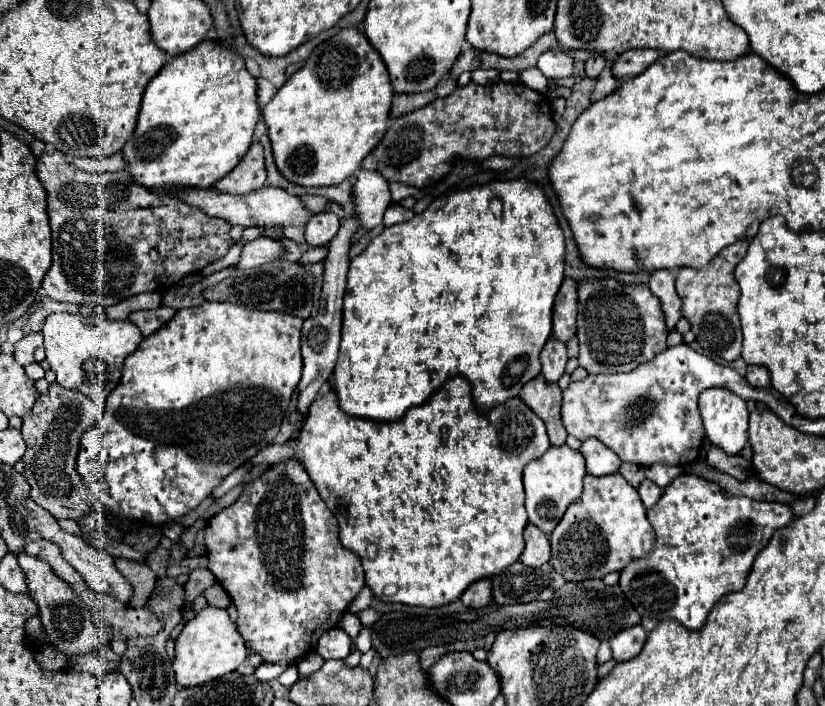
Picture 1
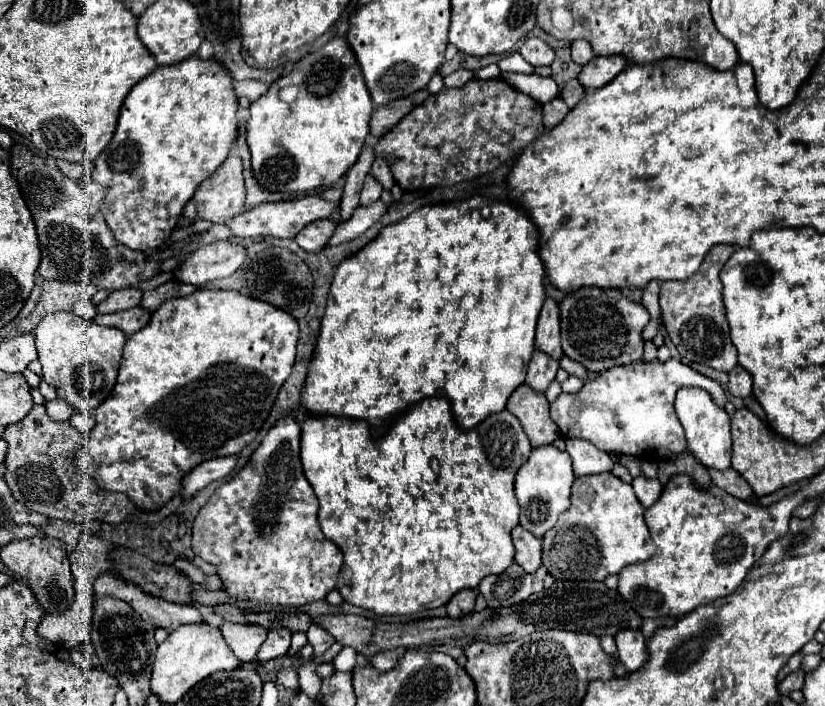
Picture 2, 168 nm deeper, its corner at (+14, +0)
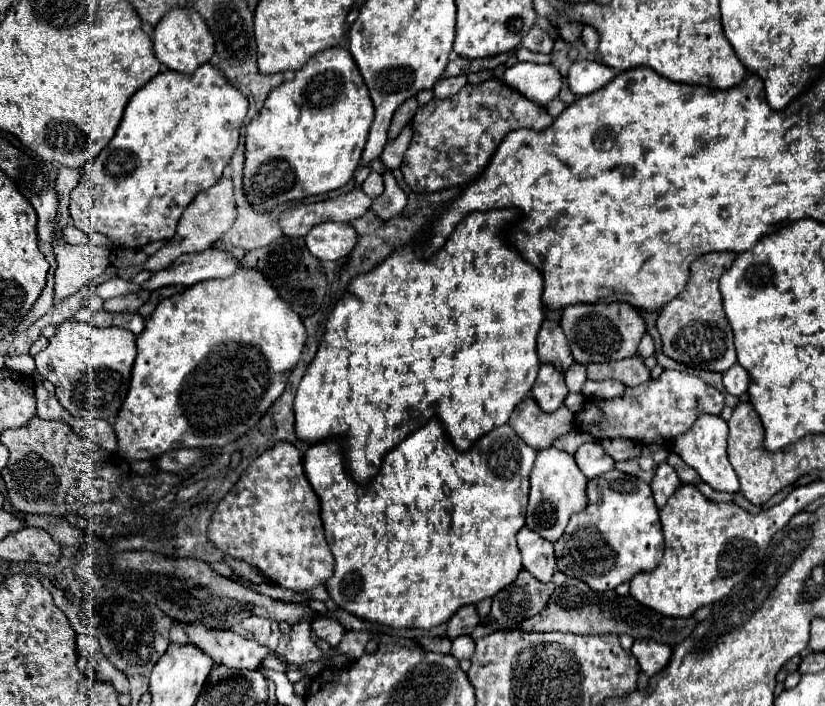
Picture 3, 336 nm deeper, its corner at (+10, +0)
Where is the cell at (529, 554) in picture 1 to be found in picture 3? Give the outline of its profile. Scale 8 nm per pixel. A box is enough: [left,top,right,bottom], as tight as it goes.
[516,527,556,581]

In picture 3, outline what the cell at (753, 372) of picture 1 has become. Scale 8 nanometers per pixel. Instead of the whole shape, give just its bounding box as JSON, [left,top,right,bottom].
[724,363,750,395]

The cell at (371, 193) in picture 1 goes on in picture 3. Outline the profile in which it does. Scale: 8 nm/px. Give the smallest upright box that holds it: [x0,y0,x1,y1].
[362,171,384,197]

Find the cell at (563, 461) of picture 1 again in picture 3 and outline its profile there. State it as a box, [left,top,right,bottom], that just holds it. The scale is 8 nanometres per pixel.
[526,447,588,541]

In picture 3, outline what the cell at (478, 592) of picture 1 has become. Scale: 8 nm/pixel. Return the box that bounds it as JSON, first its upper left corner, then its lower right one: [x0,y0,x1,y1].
[448,605,482,637]

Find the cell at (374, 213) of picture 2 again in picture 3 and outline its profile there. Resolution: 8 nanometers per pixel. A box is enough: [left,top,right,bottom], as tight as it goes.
[370,169,406,221]

